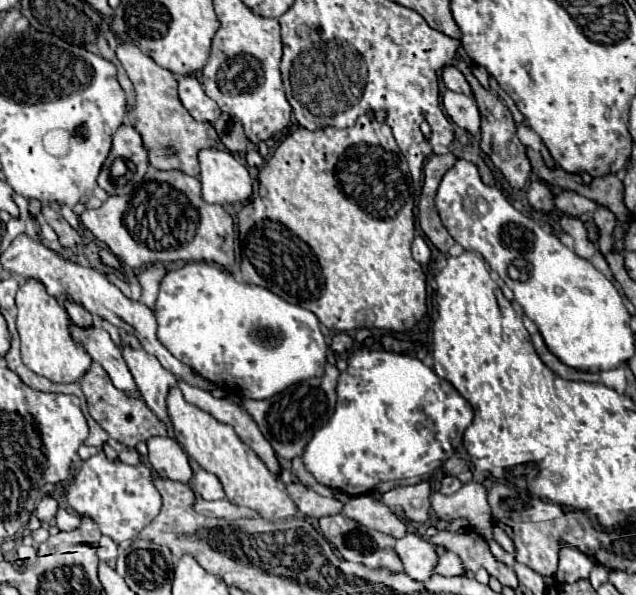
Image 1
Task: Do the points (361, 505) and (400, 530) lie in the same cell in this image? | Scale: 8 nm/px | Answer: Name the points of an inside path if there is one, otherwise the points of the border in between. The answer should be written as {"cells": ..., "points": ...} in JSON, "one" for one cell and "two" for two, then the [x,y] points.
{"cells":"one","points":[[381,514]]}

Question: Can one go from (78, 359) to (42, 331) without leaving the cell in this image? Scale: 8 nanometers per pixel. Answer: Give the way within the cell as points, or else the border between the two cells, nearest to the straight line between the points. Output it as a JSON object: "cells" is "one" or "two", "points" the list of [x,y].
{"cells":"one","points":[[52,357]]}

